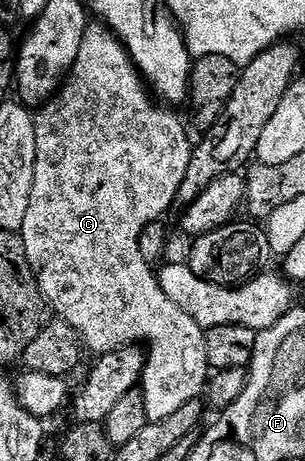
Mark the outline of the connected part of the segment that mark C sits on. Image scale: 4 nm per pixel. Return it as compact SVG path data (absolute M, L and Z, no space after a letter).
M89 24L78 58L63 85L35 115L34 184L30 188L26 220L18 231L51 313L53 310L59 321L70 324L80 335L81 343L93 350L93 355L149 342L142 377L149 422L166 420L182 404L200 398L210 377L205 327L186 316L162 292L153 263L147 262L138 249L142 228L165 217L163 214L171 208L172 201L179 199L186 168L190 168L194 142L188 139L189 127L185 123L184 127L172 110L175 109L161 104L150 93L144 75L133 64L124 43L107 26Z

